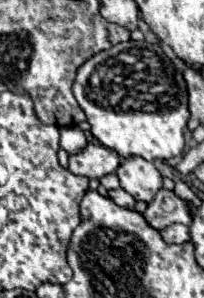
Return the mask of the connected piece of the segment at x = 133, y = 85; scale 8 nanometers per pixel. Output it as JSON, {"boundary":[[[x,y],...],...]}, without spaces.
{"boundary":[[[122,42],[104,52],[88,58],[74,78],[74,96],[86,114],[92,136],[106,148],[114,150],[122,158],[142,156],[144,160],[168,160],[180,156],[184,148],[184,130],[188,122],[188,92],[182,72],[174,66],[172,58],[166,56],[160,44],[148,42]]]}

